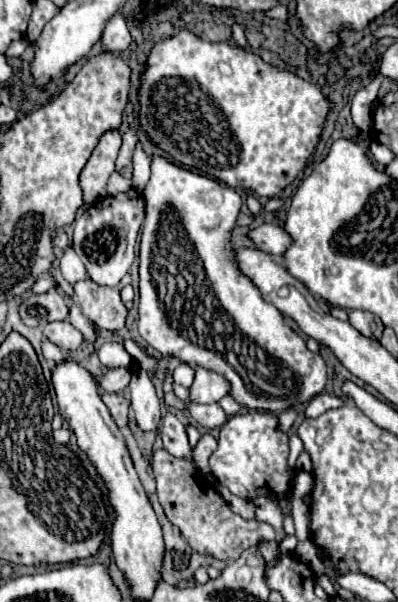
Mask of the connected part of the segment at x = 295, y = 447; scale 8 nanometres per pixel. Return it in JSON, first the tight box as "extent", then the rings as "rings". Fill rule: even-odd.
{"extent":[288,434,304,464],"rings":[[[292,434],[290,436],[290,458],[288,458],[288,464],[296,464],[296,458],[300,456],[300,452],[304,452],[304,446],[302,446],[302,440],[296,436],[296,434]]]}

